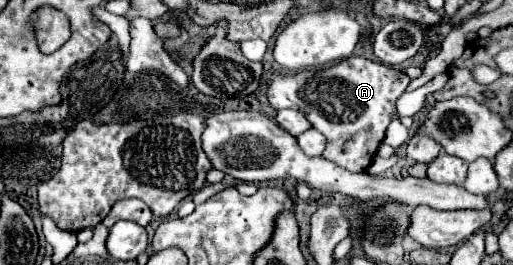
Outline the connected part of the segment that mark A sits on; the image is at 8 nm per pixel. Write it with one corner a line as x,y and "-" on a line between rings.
353,55
327,69
277,75
265,95
275,111
287,107
301,111
309,123
327,137
323,151
327,161
351,173
359,173
371,165
385,137
385,129
391,123
391,115
395,113
395,103
405,93
409,81
411,79
395,67

